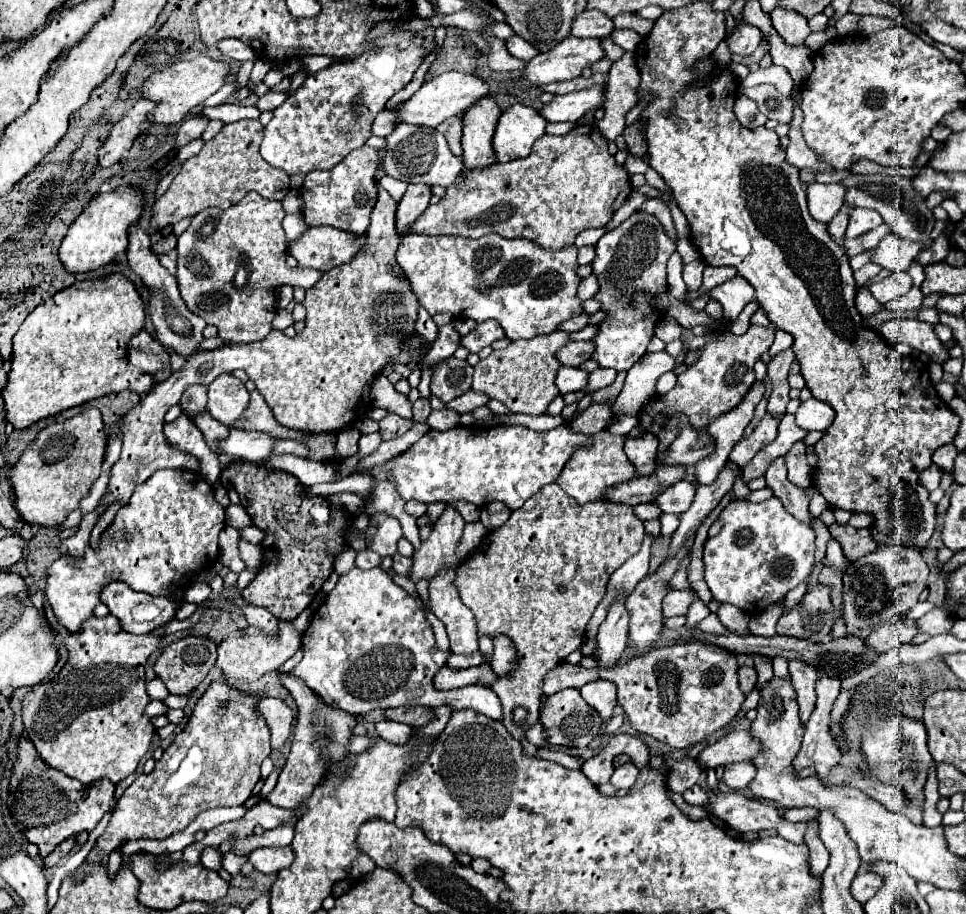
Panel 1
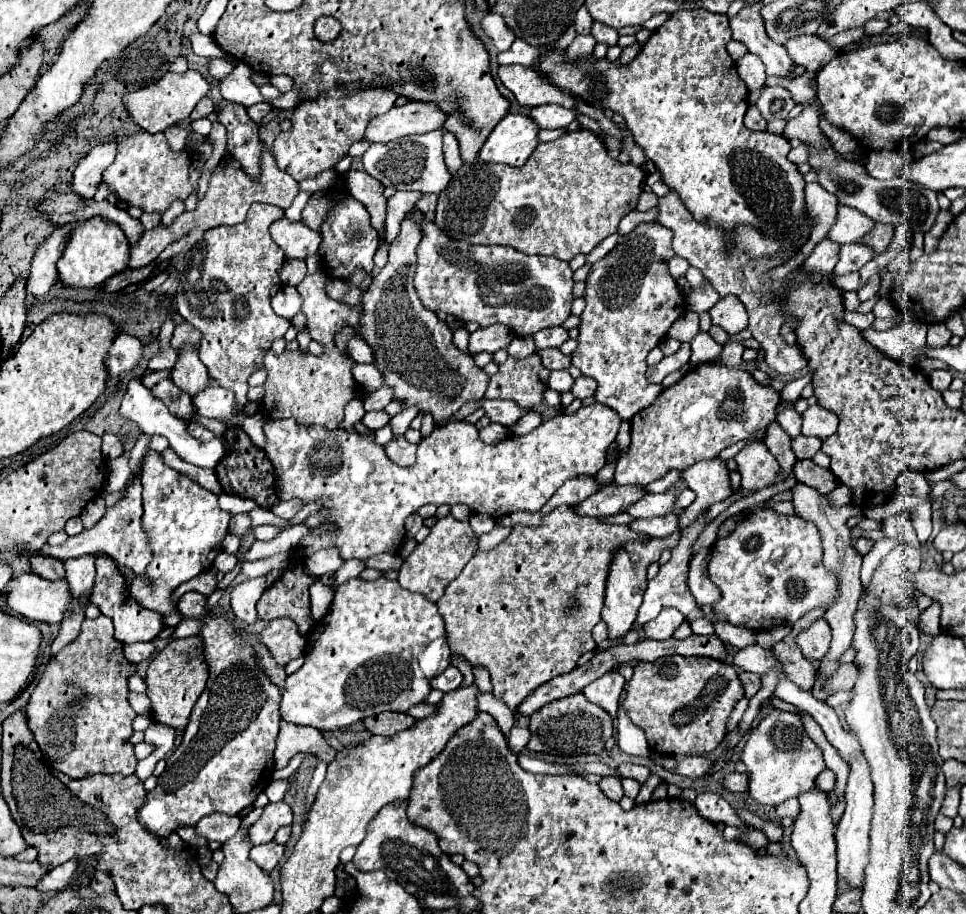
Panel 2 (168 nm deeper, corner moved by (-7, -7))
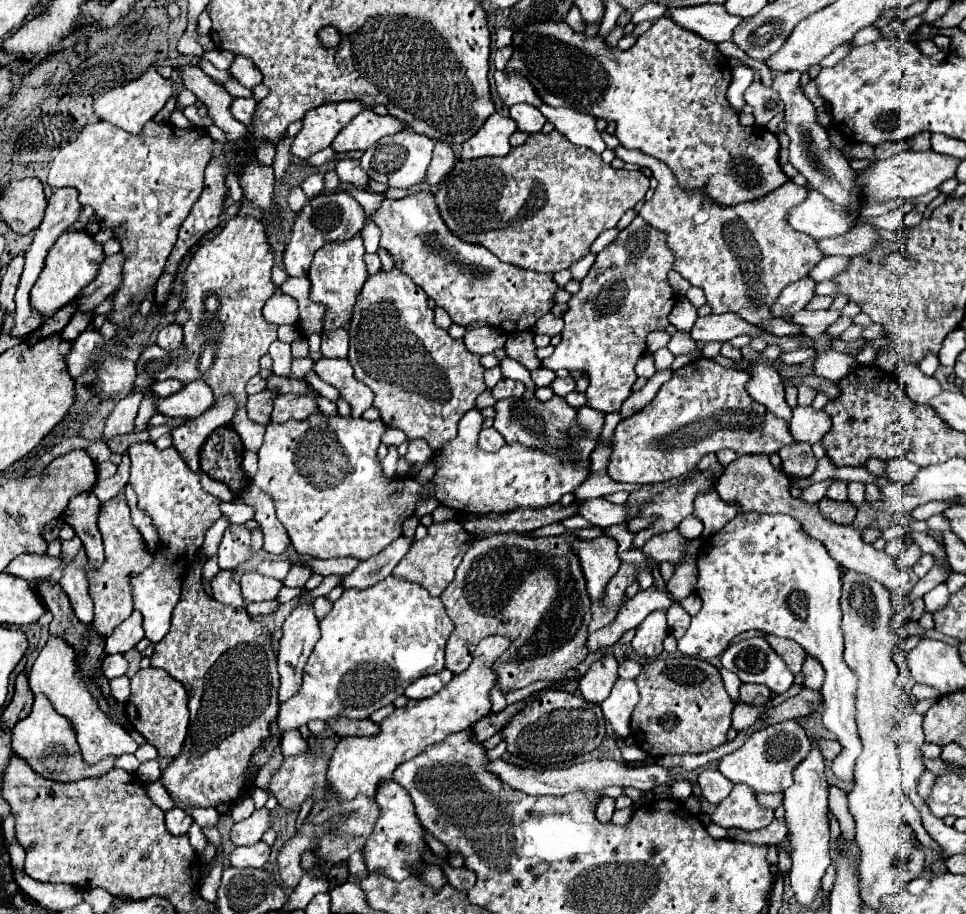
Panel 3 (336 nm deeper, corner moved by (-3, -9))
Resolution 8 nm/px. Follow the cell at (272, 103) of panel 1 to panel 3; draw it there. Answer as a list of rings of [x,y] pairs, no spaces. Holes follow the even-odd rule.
[[[234,98],[232,106],[230,106],[230,112],[232,112],[232,116],[236,120],[240,120],[246,126],[250,126],[252,116],[256,112],[256,100],[252,100],[252,98]]]

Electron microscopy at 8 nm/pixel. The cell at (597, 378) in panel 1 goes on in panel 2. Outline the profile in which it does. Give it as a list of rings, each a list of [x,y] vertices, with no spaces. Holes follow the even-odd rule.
[[[580,376],[580,378],[574,380],[570,392],[572,392],[576,398],[580,398],[580,400],[584,400],[584,398],[588,398],[588,396],[594,396],[594,392],[596,392],[596,380],[592,382],[592,378],[588,378],[588,376]]]

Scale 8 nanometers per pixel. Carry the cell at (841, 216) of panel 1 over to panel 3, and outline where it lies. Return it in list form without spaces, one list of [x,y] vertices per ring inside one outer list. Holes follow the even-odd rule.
[[[808,276],[788,284],[788,288],[784,288],[784,292],[780,294],[780,300],[776,300],[776,308],[772,308],[772,312],[776,312],[776,316],[780,318],[792,316],[794,312],[806,308],[806,304],[814,298],[814,288],[816,282]]]

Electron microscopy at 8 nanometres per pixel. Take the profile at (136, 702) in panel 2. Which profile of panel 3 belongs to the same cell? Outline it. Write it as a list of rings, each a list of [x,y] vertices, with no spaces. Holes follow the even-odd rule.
[[[126,676],[118,678],[118,680],[110,680],[110,688],[112,688],[112,696],[118,698],[120,702],[126,702],[130,696],[130,680]]]

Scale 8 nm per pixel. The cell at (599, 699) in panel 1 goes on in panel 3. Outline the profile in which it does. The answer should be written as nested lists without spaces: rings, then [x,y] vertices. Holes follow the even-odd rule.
[[[612,654],[598,658],[592,668],[580,678],[580,692],[588,702],[600,704],[608,698],[614,682],[618,680],[618,662]]]

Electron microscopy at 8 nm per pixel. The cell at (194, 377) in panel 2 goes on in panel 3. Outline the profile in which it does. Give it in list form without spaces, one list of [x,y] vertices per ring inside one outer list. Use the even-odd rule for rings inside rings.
[[[170,324],[166,328],[162,328],[158,332],[158,340],[156,344],[164,350],[180,350],[184,344],[184,336],[182,336],[182,326],[178,324]]]

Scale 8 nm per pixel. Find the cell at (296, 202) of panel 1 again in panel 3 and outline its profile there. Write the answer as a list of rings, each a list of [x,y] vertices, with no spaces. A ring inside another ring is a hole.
[[[332,192],[332,194],[318,194],[306,202],[306,206],[296,216],[290,242],[284,250],[284,266],[290,276],[306,276],[308,264],[316,248],[332,240],[344,240],[354,236],[364,228],[364,210],[362,206],[348,194],[348,192]]]

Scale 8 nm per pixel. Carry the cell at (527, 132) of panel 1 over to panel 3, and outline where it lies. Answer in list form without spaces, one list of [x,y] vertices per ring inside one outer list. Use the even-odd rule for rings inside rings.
[[[492,114],[488,122],[468,140],[462,144],[460,156],[464,160],[484,158],[484,156],[506,156],[510,146],[510,136],[518,130],[512,118],[504,118],[500,114]]]

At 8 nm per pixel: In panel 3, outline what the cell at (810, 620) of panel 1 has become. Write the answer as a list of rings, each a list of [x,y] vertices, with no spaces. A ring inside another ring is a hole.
[[[810,654],[804,660],[802,674],[804,674],[804,686],[806,688],[818,690],[822,686],[822,682],[824,682],[824,668],[822,668],[822,664],[814,656],[810,656]]]

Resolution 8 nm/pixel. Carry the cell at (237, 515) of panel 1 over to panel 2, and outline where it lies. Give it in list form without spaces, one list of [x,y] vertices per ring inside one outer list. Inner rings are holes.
[[[258,526],[254,528],[254,534],[256,534],[256,540],[272,540],[280,534],[280,528],[278,526]]]

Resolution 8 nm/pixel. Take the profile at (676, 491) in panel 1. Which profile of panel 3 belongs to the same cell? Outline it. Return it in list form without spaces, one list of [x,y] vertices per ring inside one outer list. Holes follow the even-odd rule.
[[[604,498],[584,500],[580,504],[580,516],[590,520],[594,526],[604,526],[604,528],[630,520],[630,514],[624,504],[612,504]]]

